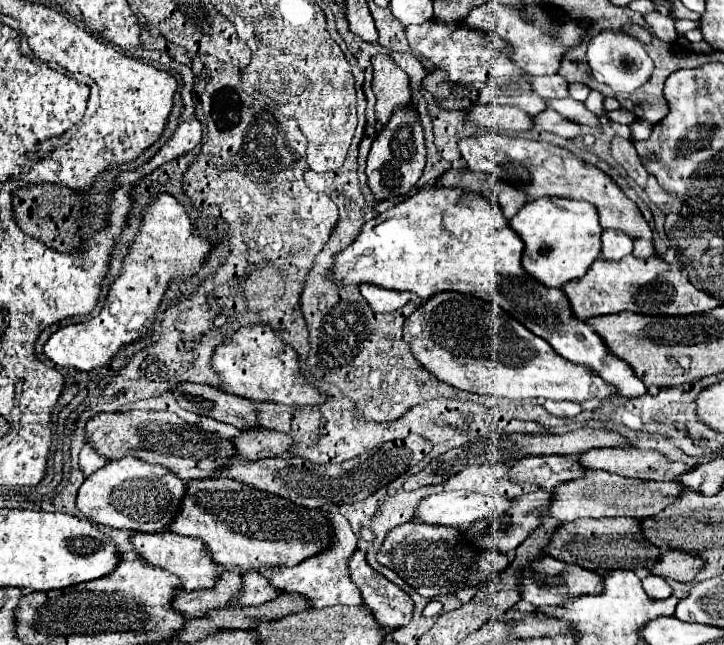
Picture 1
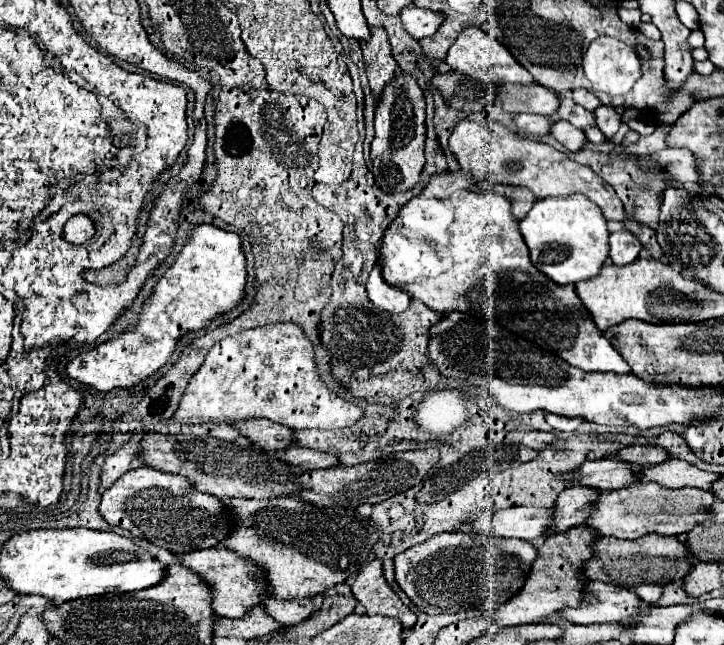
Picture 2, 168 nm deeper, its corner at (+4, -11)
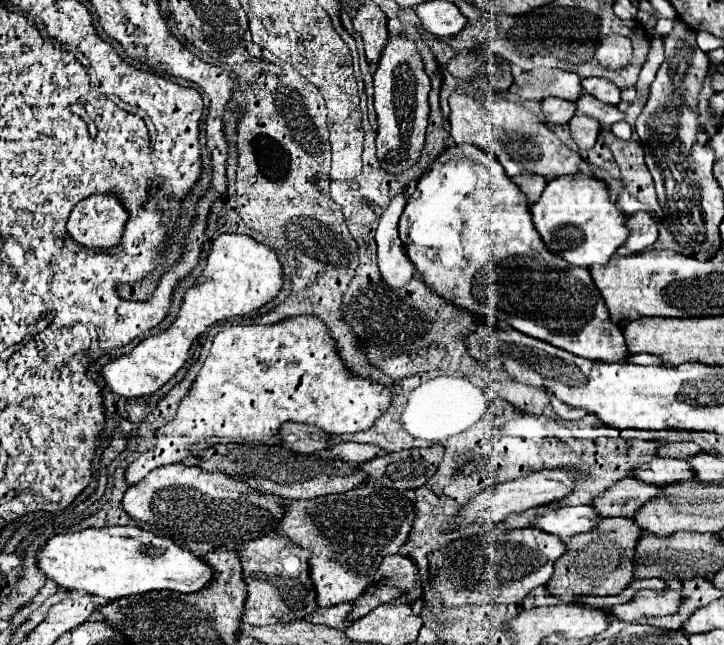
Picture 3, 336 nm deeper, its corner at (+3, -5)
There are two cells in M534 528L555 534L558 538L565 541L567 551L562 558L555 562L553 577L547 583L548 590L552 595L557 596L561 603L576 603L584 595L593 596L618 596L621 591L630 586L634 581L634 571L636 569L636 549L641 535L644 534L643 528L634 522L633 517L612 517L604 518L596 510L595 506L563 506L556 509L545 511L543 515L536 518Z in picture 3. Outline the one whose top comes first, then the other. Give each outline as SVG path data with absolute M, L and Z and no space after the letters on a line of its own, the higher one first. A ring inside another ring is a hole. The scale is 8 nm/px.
M563 506L545 511L536 518L533 526L549 534L555 534L568 542L576 534L591 533L598 529L604 517L599 514L595 506Z
M633 517L604 518L598 529L568 540L567 551L555 562L553 577L546 588L567 604L576 603L584 595L618 596L635 579L637 543L643 534L643 528Z

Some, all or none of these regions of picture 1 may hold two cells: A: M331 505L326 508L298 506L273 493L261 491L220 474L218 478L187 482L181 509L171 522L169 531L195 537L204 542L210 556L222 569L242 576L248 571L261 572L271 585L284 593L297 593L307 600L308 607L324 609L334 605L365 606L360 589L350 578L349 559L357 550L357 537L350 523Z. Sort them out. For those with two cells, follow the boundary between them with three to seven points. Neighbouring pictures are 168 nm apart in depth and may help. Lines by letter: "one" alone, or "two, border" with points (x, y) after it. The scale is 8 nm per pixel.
A: two, border (332, 510), (326, 515), (334, 535), (328, 547), (295, 565), (264, 569), (261, 572)

